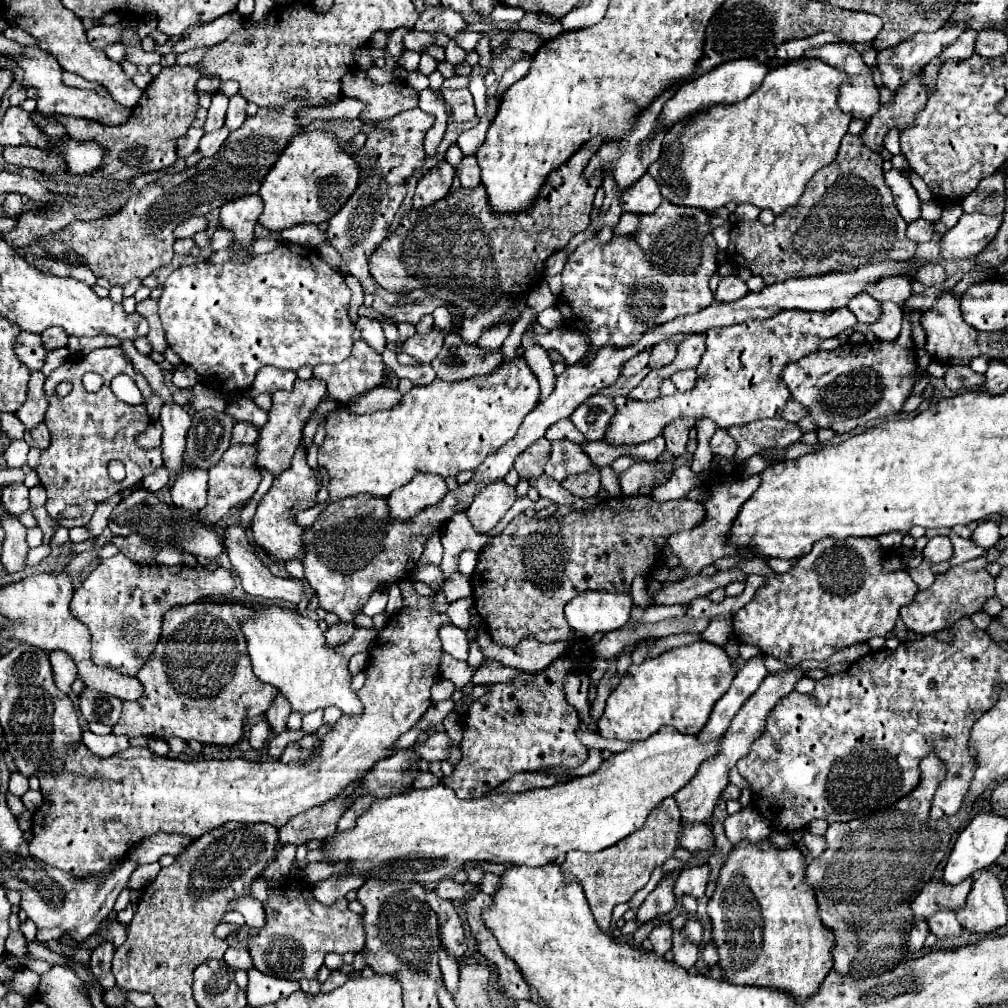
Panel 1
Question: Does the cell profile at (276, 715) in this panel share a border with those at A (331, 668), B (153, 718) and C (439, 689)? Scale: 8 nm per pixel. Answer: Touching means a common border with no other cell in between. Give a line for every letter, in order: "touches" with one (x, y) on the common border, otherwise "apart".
A: touches (287, 701)
B: touches (271, 704)
C: apart

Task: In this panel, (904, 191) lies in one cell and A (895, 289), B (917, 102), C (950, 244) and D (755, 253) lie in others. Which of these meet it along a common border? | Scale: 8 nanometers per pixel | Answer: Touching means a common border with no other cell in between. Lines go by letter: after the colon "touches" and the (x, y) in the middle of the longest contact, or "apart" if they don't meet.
A: apart
B: apart
C: apart
D: touches (894, 199)

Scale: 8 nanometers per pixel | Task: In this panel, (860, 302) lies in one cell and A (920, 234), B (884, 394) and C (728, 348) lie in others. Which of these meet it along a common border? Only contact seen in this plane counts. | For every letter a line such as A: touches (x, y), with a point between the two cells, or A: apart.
A: apart
B: apart
C: touches (852, 313)

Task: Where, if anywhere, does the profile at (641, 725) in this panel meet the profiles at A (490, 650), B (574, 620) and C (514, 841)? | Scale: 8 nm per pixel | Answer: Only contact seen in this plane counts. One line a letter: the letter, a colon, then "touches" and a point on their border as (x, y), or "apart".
A: apart
B: apart
C: touches (660, 729)

